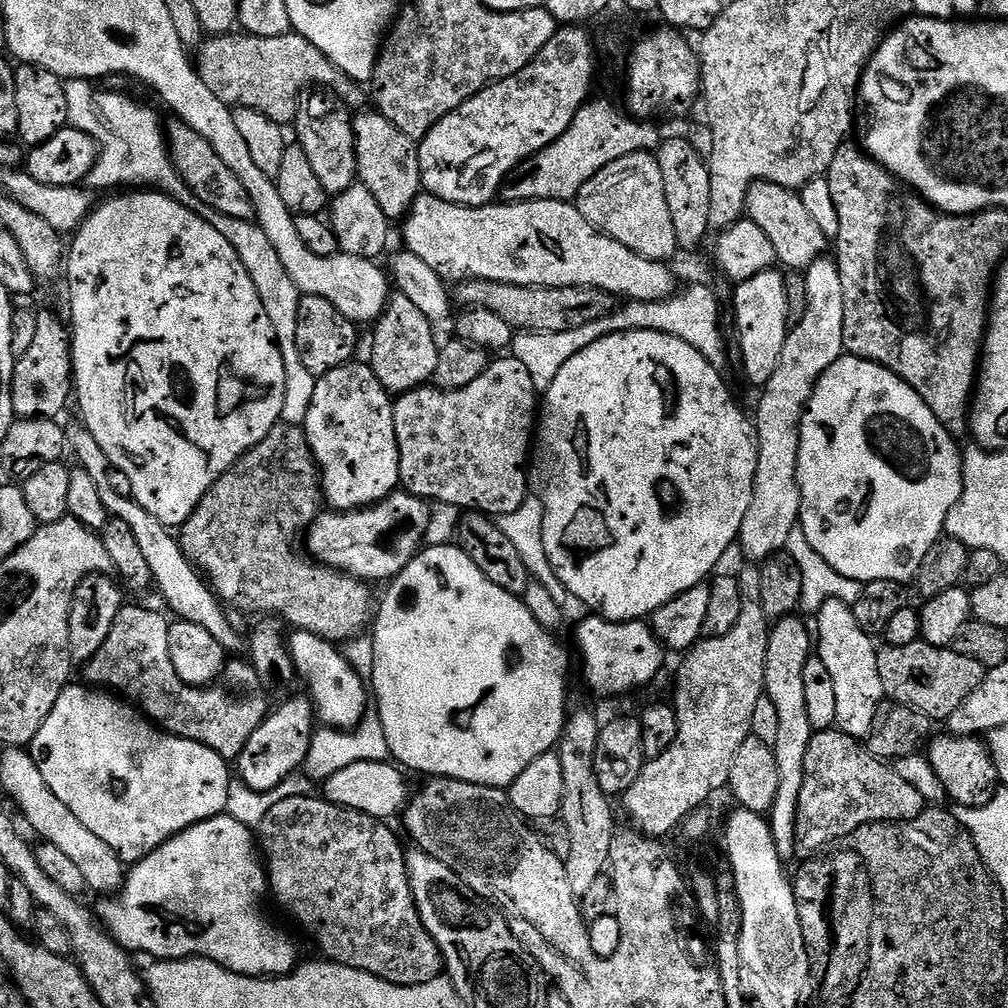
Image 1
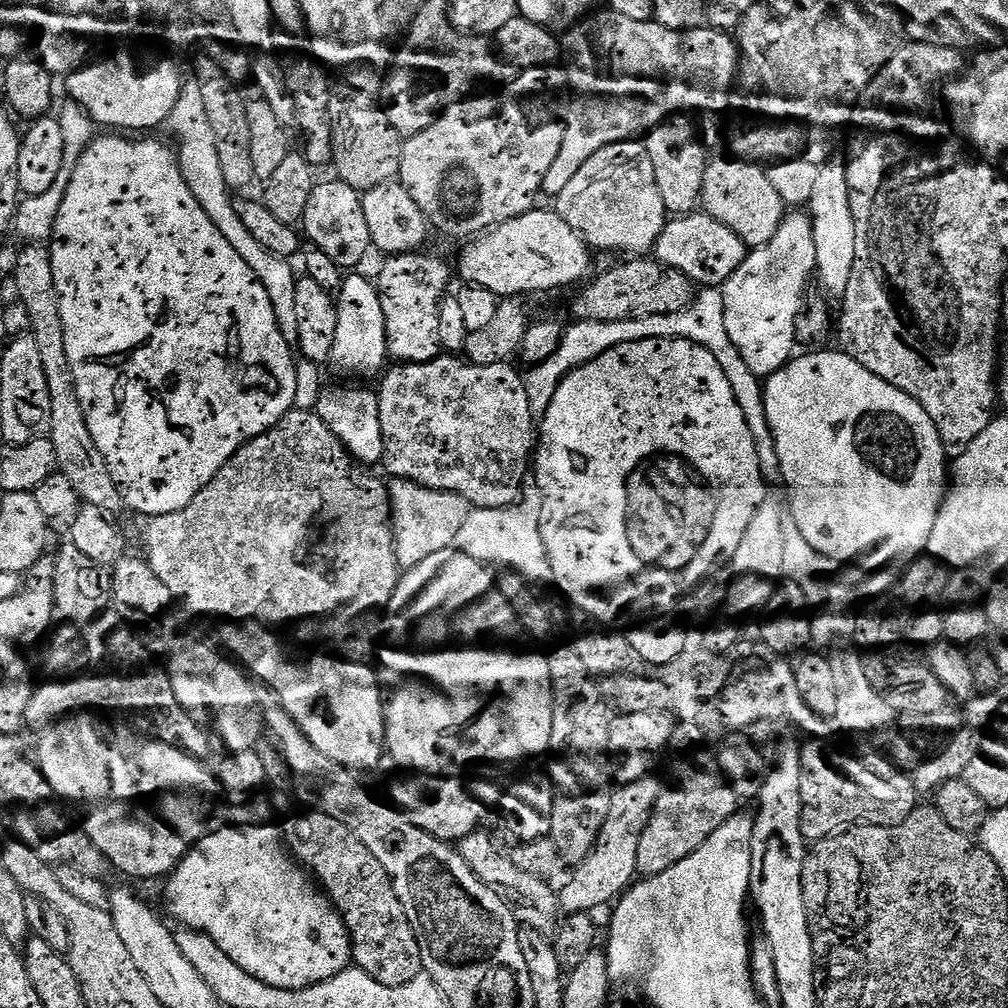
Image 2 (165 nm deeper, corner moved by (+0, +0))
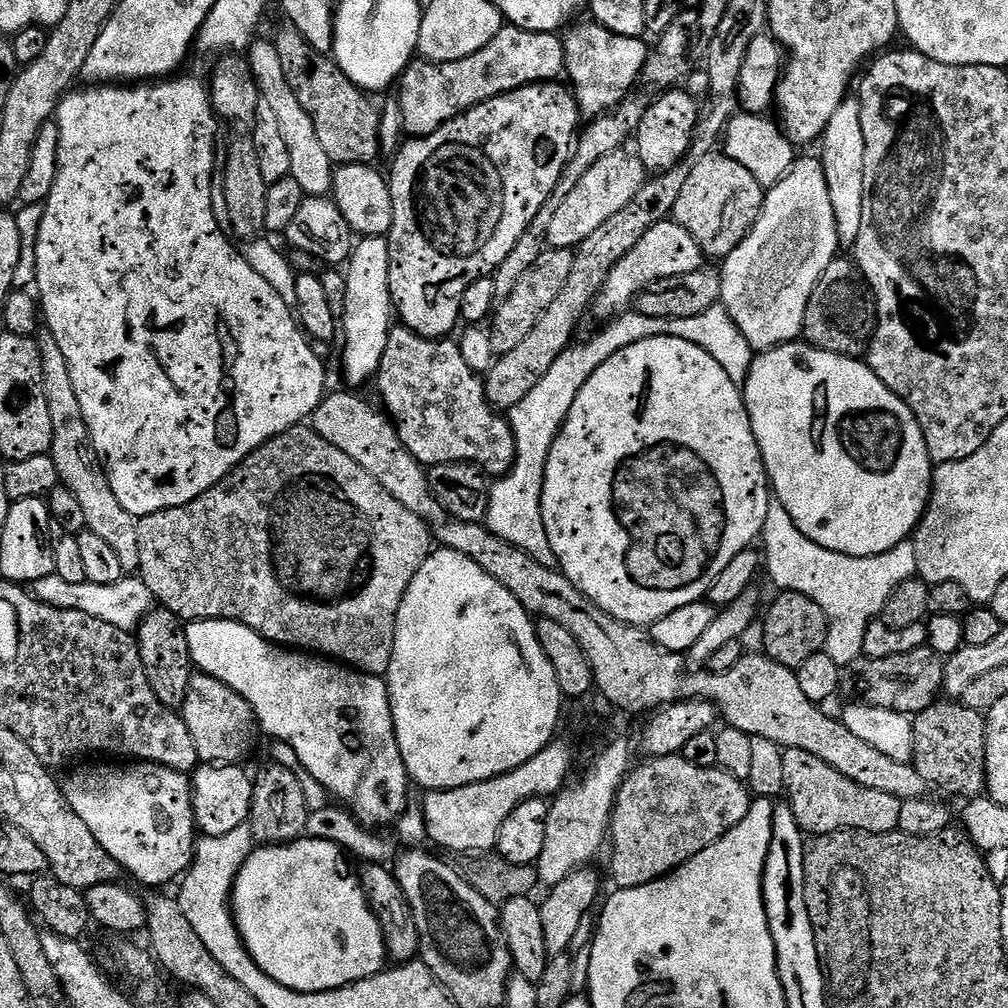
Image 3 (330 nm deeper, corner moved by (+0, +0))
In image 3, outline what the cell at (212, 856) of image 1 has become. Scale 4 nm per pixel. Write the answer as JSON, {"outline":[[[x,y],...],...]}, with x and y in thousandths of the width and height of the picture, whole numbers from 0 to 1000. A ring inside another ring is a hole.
{"outline":[[[309,831],[290,833],[286,837],[254,839],[246,846],[244,855],[234,872],[234,878],[230,880],[230,910],[234,913],[234,922],[238,925],[238,930],[248,950],[252,950],[254,957],[268,970],[272,970],[272,974],[293,984],[326,984],[354,976],[382,963],[385,943],[381,938],[381,928],[377,922],[377,916],[368,901],[365,900],[365,891],[361,887],[361,878],[358,877],[356,868],[351,864],[351,861],[349,865],[345,854],[347,854],[346,850],[339,847],[339,842],[331,835]]]}

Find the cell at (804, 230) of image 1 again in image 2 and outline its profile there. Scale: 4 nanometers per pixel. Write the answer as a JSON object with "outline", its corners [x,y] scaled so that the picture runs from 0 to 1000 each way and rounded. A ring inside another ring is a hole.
{"outline":[[[733,157],[721,158],[703,158],[698,178],[697,209],[716,220],[716,224],[724,224],[724,228],[728,228],[728,232],[732,232],[743,247],[755,246],[772,232],[780,213],[779,200],[768,188],[761,170],[753,162]]]}

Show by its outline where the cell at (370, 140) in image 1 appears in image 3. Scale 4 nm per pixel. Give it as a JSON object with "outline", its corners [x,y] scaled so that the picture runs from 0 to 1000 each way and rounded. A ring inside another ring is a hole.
{"outline":[[[279,23],[272,35],[276,59],[284,73],[284,81],[292,89],[300,109],[308,113],[312,130],[315,132],[317,144],[323,149],[330,164],[369,163],[373,154],[378,154],[377,111],[368,103],[360,87],[347,81],[328,55],[313,52],[291,24]]]}

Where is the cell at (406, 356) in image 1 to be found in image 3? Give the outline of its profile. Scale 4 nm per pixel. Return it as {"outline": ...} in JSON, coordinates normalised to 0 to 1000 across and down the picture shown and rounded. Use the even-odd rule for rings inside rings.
{"outline":[[[556,81],[524,83],[520,87],[478,101],[474,105],[470,105],[465,111],[459,111],[457,115],[451,115],[449,119],[442,121],[431,133],[405,137],[398,142],[391,155],[393,160],[389,163],[389,175],[387,171],[384,176],[387,196],[389,197],[389,227],[386,228],[383,237],[387,248],[389,305],[400,324],[411,327],[424,337],[447,334],[452,321],[457,320],[456,305],[462,284],[474,280],[479,274],[487,274],[494,263],[502,260],[502,256],[510,248],[514,236],[518,236],[518,232],[522,232],[526,220],[530,220],[534,208],[538,208],[542,196],[546,196],[550,185],[556,180],[560,166],[563,164],[563,157],[569,150],[569,140],[572,138],[573,128],[577,123],[575,107],[571,104],[571,96],[561,84],[560,87]]]}

